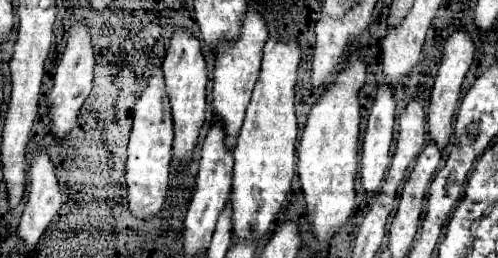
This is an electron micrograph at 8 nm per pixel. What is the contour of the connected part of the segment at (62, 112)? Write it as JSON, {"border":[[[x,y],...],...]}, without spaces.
{"border":[[[86,20],[76,22],[70,28],[70,38],[68,44],[62,52],[60,64],[56,68],[54,74],[54,88],[48,94],[48,120],[52,124],[52,132],[58,138],[66,138],[68,132],[72,130],[72,126],[76,126],[76,118],[78,112],[84,104],[84,100],[88,98],[90,90],[92,90],[92,70],[94,70],[94,46],[92,46],[92,34],[90,34],[90,24]]]}

